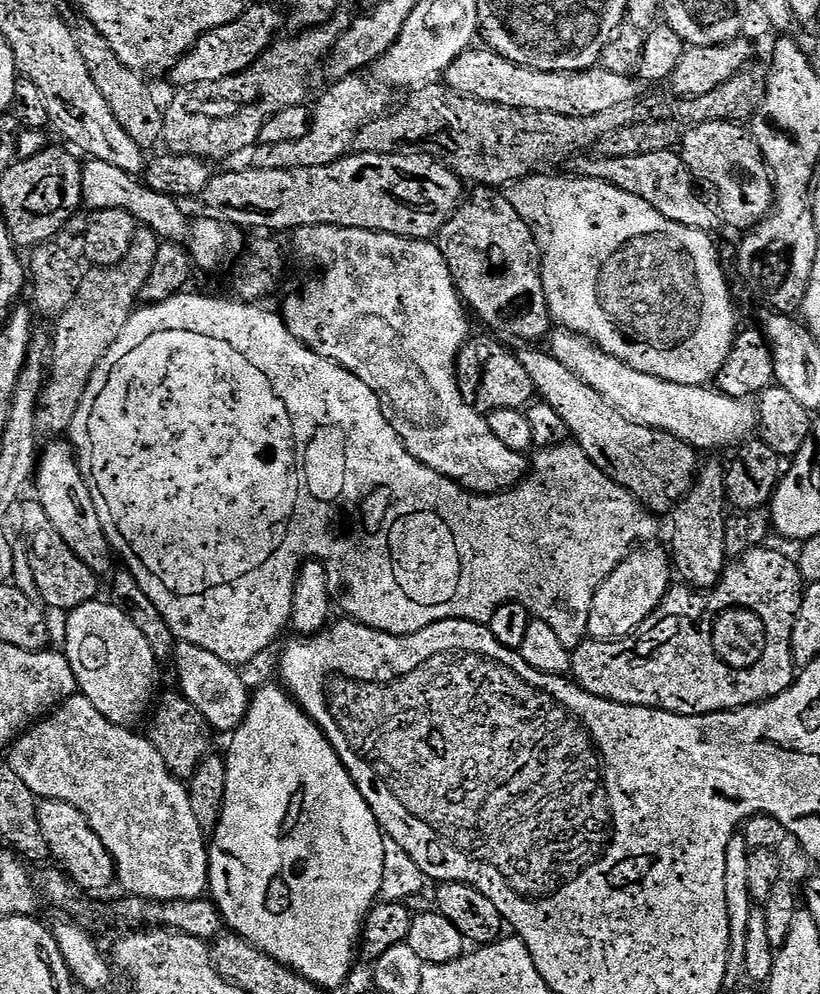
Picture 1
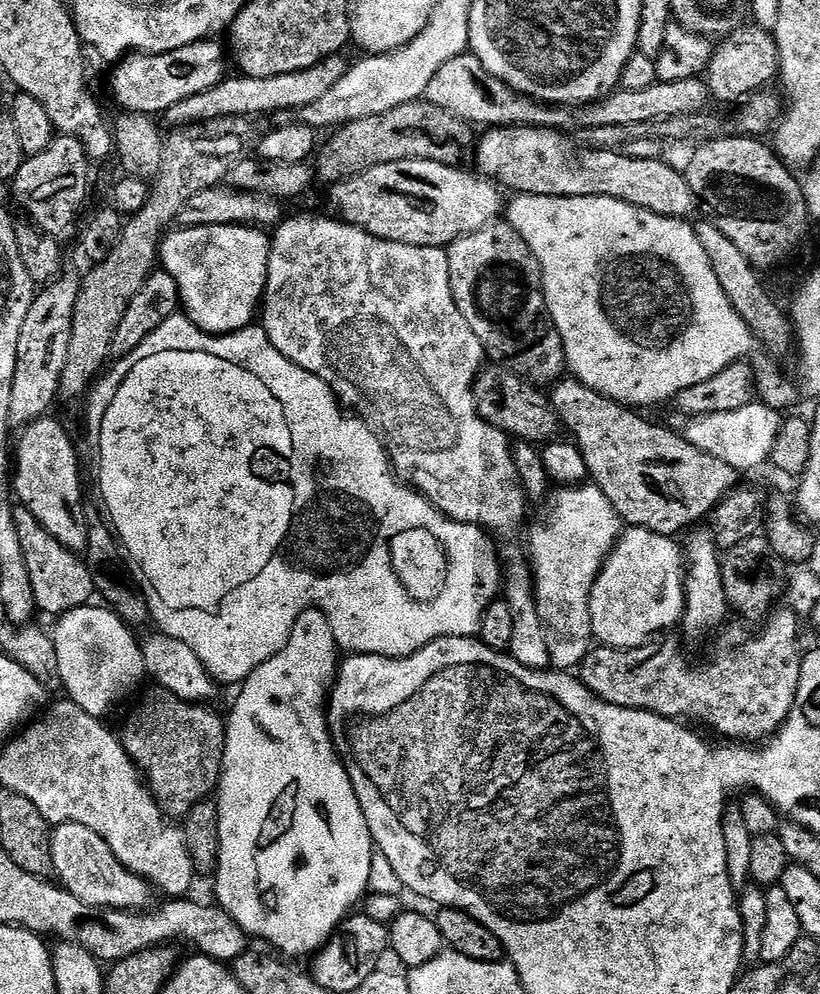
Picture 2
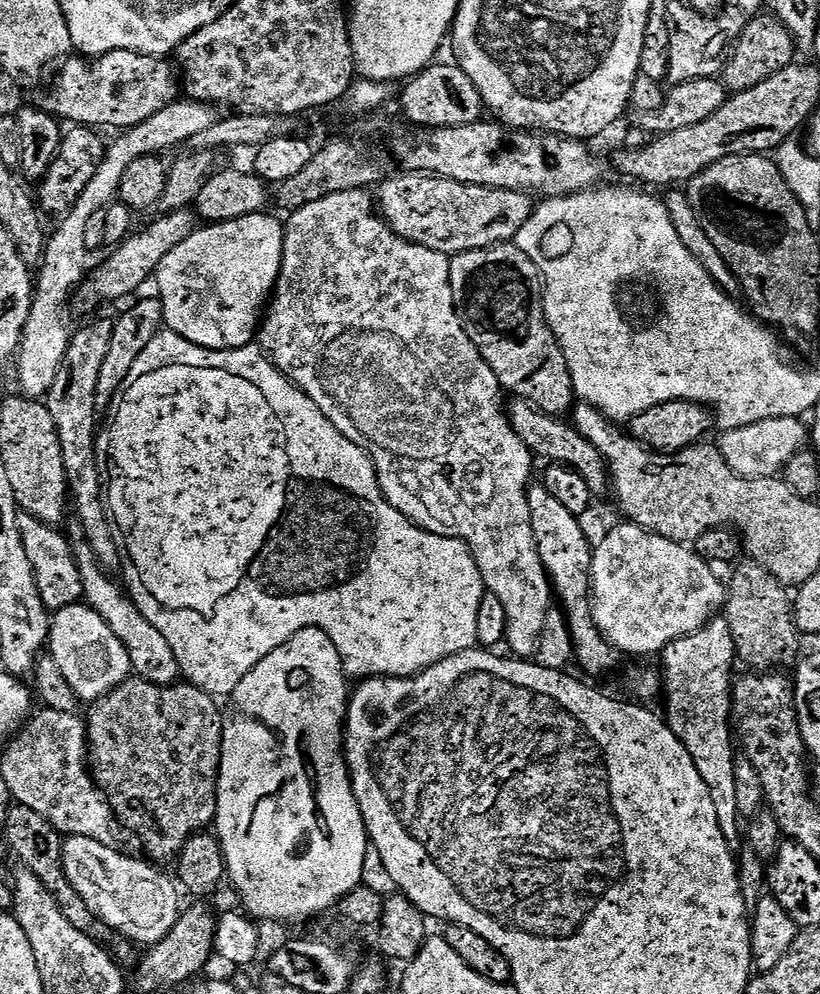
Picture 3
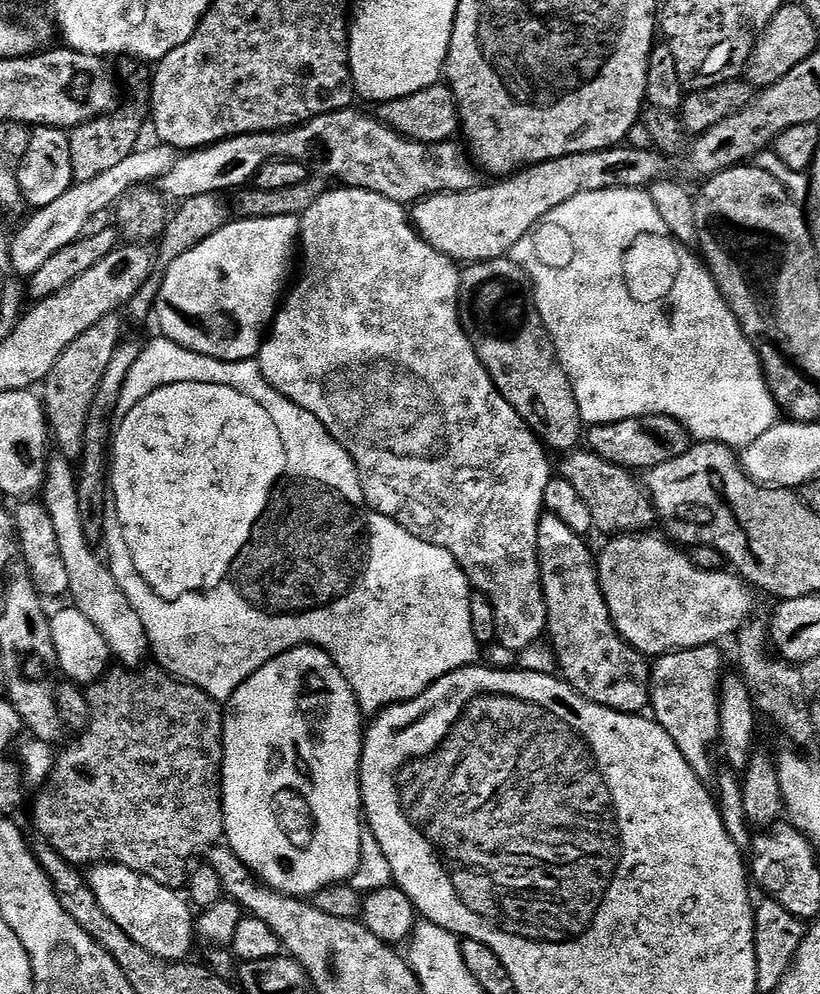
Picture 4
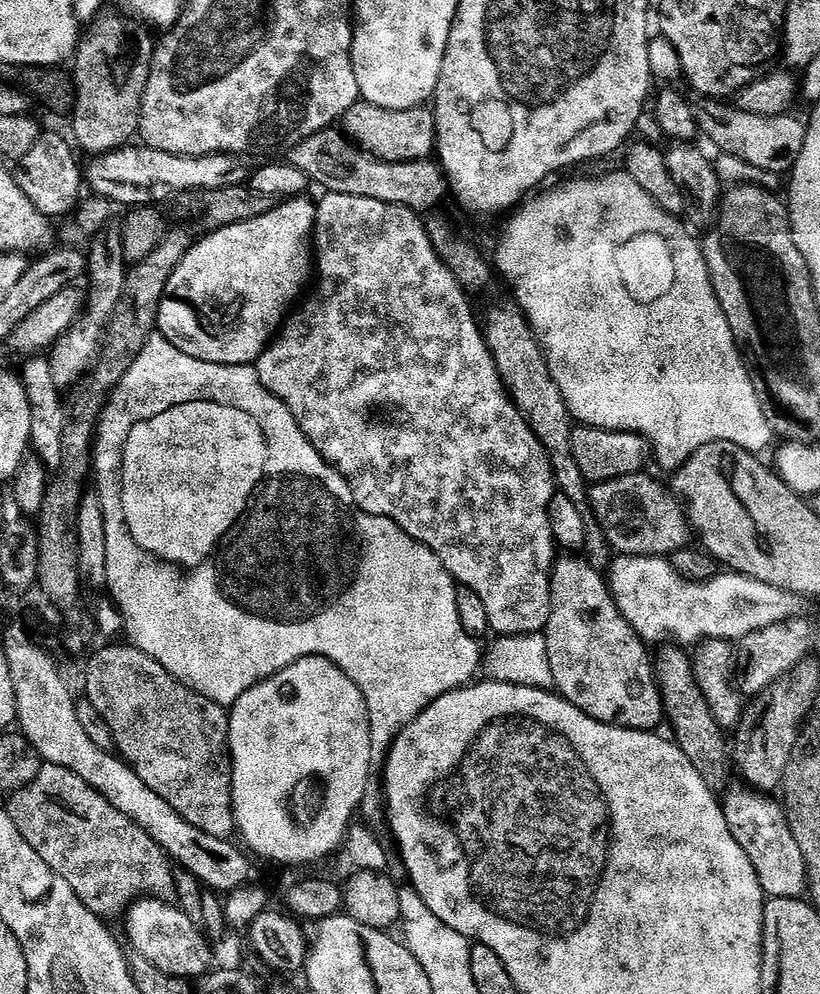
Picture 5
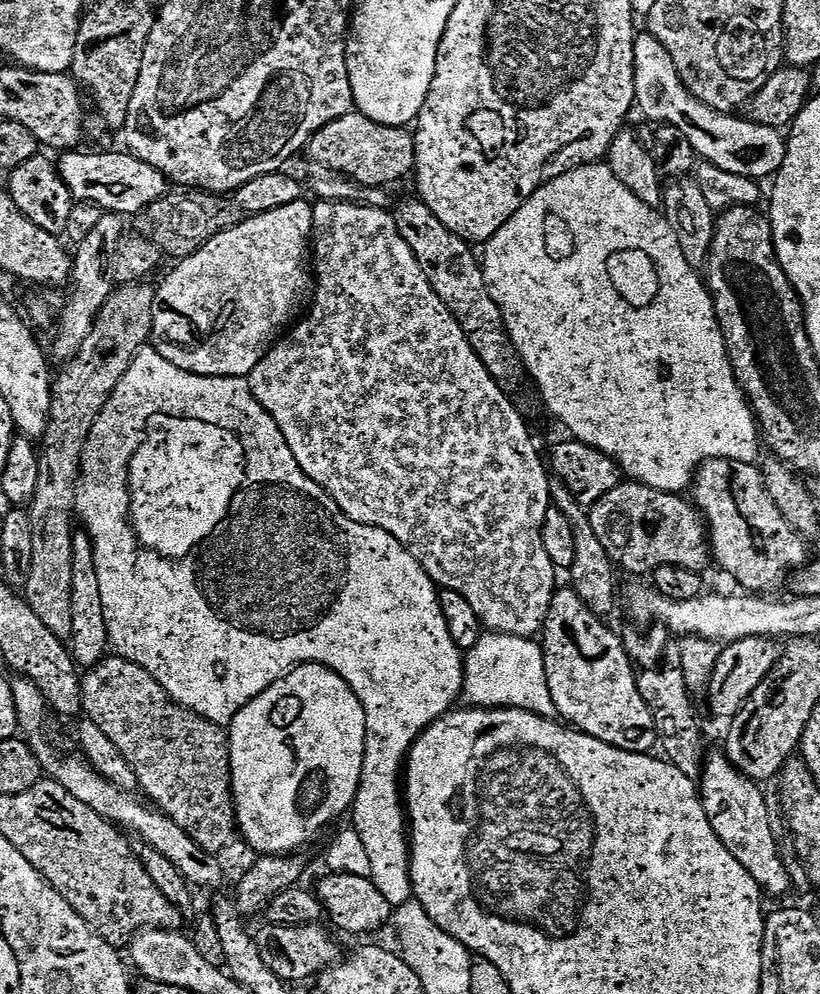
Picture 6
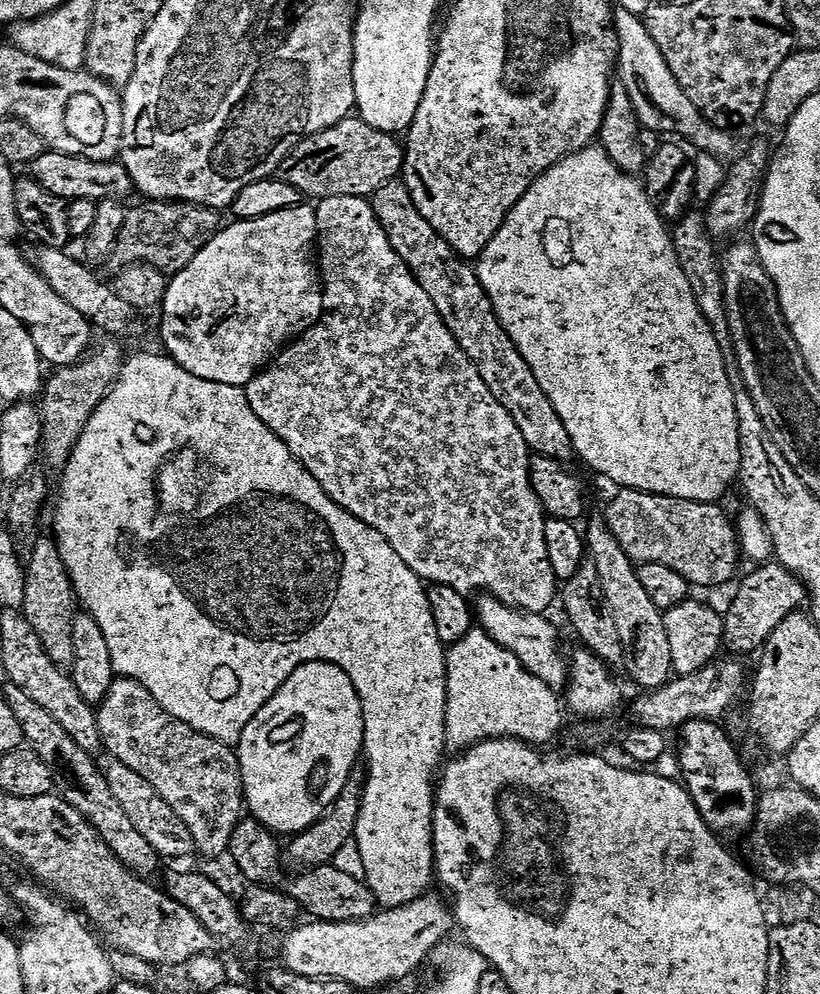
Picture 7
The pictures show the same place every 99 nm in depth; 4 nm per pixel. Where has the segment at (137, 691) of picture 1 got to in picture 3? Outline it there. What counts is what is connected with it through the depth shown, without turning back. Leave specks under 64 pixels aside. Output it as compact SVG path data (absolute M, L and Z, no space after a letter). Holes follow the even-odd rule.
M83 602L55 609L50 620L50 655L73 687L74 694L84 702L102 698L133 675L132 658L118 634Z

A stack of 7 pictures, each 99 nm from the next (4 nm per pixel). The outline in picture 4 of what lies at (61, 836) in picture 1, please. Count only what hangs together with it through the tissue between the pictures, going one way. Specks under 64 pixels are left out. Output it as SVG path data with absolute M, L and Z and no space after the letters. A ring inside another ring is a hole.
M111 862L95 865L89 872L92 873L87 873L86 883L98 898L102 910L106 910L108 917L111 918L131 940L138 942L138 946L142 946L147 952L163 960L180 962L187 957L184 955L188 952L188 943L194 940L194 912L190 907L189 901L185 899L177 889L162 886L158 882L154 882L154 878L146 878L126 866Z

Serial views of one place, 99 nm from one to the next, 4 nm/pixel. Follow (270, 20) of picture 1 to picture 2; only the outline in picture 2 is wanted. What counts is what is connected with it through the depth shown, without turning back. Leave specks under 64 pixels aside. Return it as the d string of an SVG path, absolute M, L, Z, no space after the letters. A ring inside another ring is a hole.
M215 39L199 40L190 46L182 46L169 52L134 52L125 55L112 72L112 96L126 112L137 112L153 118L166 114L178 102L194 98L214 86L218 86L229 75L230 60L224 57L224 48L215 44Z

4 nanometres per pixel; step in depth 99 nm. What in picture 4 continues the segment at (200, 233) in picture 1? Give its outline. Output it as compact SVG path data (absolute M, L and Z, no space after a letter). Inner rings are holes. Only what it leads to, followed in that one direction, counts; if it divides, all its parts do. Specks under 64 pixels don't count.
M295 216L282 218L233 219L222 230L210 234L198 246L186 250L163 269L160 292L156 296L154 320L160 323L163 339L173 340L191 352L222 362L256 360L266 333L276 318L289 283L292 255L297 255L300 221Z

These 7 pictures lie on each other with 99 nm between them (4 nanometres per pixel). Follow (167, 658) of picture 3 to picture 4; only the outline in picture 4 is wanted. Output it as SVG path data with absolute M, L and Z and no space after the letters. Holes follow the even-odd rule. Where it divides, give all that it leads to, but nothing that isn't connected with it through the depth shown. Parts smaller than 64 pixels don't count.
M59 454L53 455L47 461L42 489L42 503L48 509L50 518L54 522L54 534L58 534L58 550L62 562L66 562L66 574L70 577L68 596L74 607L94 626L98 626L98 634L106 638L108 651L116 656L121 665L129 670L141 667L144 659L149 659L150 645L148 635L142 626L142 618L138 618L138 610L130 606L126 594L122 594L122 586L114 578L103 559L96 557L93 543L85 534L82 526L82 512L78 502L78 488L76 486L77 469L73 461Z

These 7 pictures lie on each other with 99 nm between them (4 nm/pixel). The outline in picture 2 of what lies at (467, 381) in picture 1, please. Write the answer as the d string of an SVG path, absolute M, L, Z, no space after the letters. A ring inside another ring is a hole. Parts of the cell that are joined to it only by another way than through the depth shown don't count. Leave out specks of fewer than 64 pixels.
M485 367L476 377L472 393L480 417L509 437L518 436L516 438L519 441L540 446L551 441L559 433L556 431L561 431L560 416L556 413L556 407L552 405L549 393L530 381L523 380L506 367Z

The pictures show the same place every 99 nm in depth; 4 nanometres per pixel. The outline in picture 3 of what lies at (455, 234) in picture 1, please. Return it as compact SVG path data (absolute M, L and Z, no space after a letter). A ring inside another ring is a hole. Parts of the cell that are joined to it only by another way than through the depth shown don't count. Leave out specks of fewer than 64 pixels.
M515 242L460 252L450 259L450 280L454 302L464 322L466 334L490 370L494 370L501 389L505 393L513 392L513 397L530 402L551 416L563 417L571 413L578 397L570 378L570 366L554 330L550 330L548 325L544 313L544 282L538 266L534 266L529 256L522 254Z

